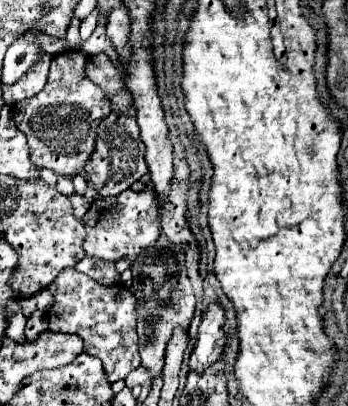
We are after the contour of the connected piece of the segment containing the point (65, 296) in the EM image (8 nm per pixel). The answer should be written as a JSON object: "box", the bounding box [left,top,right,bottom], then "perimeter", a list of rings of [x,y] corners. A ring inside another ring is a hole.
{"box":[48,268,140,382],"perimeter":[[[74,268],[62,270],[54,282],[58,284],[58,290],[54,294],[54,304],[48,310],[50,332],[78,334],[84,340],[84,352],[102,360],[110,382],[126,378],[134,368],[138,368],[140,352],[136,334],[136,296],[122,284],[104,286]]]}

